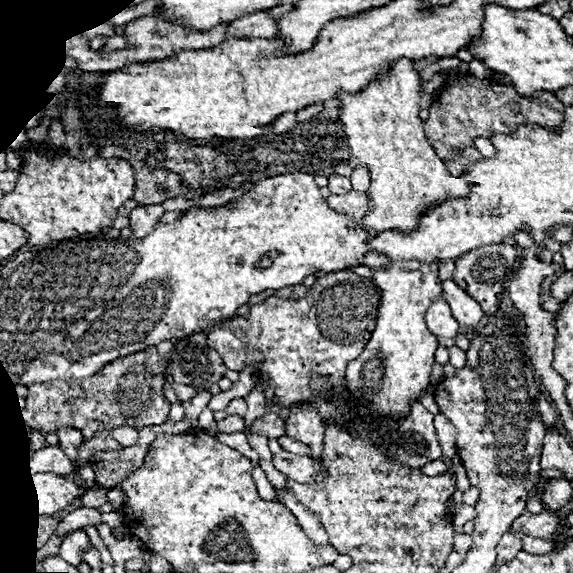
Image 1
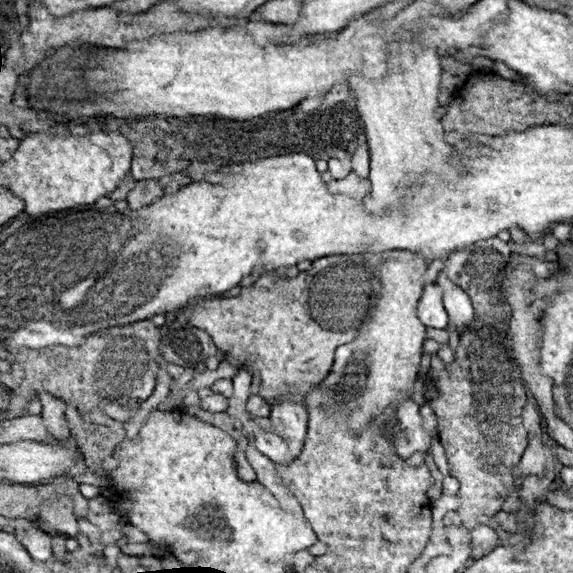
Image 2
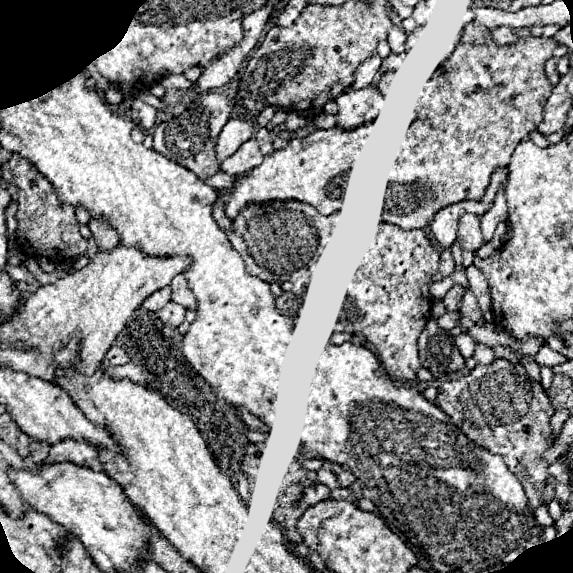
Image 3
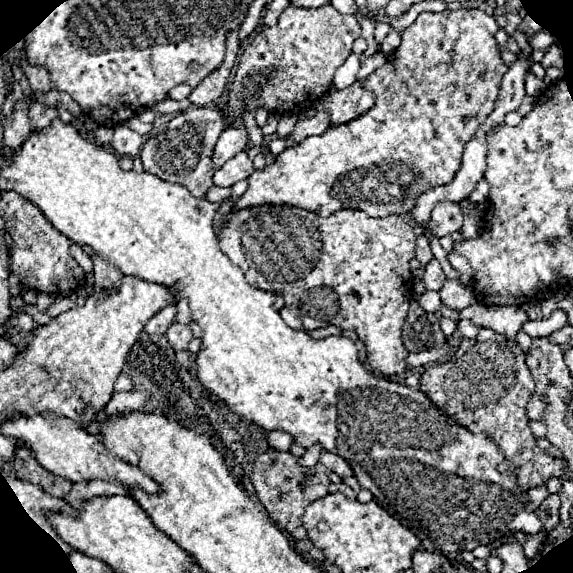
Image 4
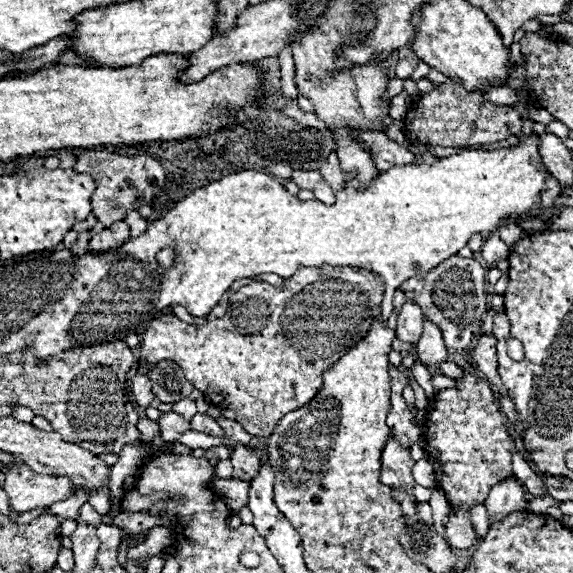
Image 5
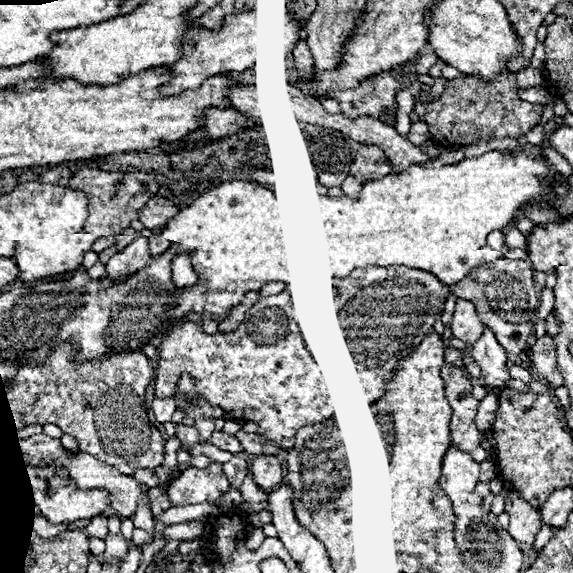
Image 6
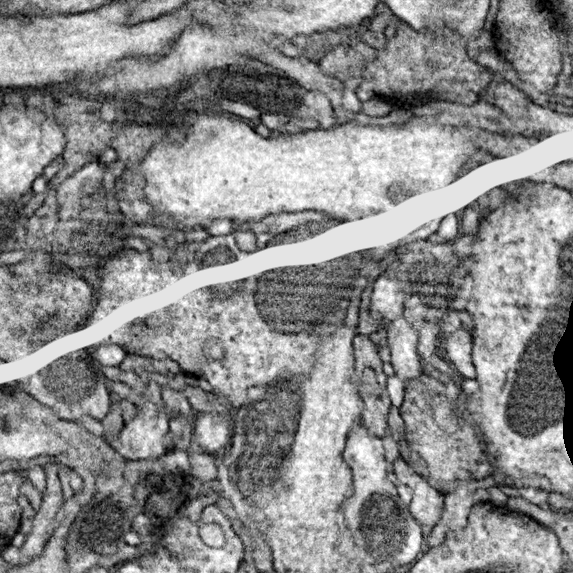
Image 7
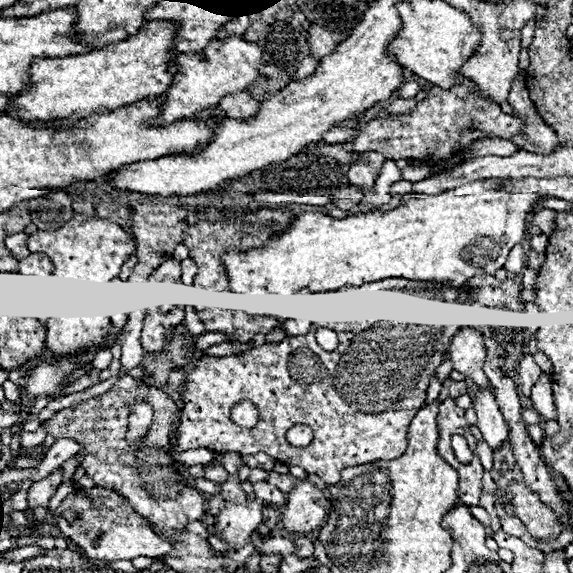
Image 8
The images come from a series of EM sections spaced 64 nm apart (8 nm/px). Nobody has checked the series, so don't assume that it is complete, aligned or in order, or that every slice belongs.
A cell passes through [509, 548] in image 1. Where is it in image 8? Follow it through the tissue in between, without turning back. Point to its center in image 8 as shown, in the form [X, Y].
[528, 562]

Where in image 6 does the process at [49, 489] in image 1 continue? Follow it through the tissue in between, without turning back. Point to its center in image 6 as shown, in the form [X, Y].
[61, 504]

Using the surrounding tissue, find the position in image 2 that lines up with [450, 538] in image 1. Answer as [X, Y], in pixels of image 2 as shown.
[428, 529]

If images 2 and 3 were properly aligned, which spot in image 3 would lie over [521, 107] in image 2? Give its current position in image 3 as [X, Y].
[31, 196]

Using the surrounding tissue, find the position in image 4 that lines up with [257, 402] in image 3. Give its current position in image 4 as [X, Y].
[274, 413]

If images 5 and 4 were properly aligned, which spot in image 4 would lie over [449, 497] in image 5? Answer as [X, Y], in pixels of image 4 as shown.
[350, 35]

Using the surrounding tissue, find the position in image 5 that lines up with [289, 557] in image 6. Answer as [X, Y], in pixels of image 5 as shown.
[265, 546]

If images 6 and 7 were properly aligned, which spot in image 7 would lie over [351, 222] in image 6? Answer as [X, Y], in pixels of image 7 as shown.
[289, 170]

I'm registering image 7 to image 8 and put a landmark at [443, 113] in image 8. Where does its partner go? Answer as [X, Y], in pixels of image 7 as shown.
[410, 51]

